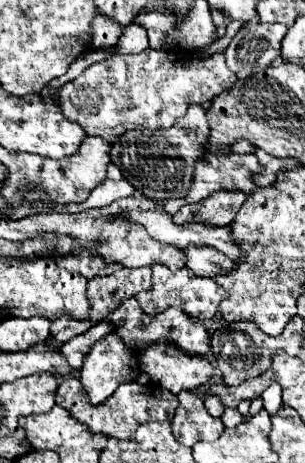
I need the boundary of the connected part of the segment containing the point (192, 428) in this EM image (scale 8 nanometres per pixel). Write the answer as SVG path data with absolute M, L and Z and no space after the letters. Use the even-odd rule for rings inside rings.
M181 391L177 399L179 407L175 411L175 417L171 419L171 429L173 437L179 443L183 443L185 447L193 447L197 441L215 441L221 435L221 419L209 415L201 397L191 391Z

